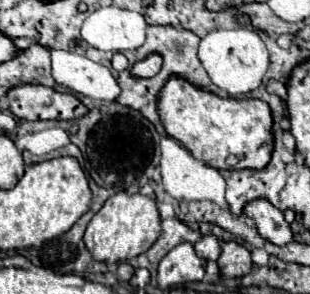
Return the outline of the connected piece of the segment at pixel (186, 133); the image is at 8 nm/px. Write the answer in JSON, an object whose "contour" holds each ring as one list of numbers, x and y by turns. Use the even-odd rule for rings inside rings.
{"contour":[[171,75,159,91,157,111,159,111,159,119,161,119,167,135,173,137,175,141,179,141,195,159,203,161,209,167,215,167,215,169,263,169,271,159,271,151,273,151,271,109,261,99,233,99,233,97,223,99,215,93,195,87,191,81,183,79,179,75],[227,157,237,159,235,167,227,163]]}

